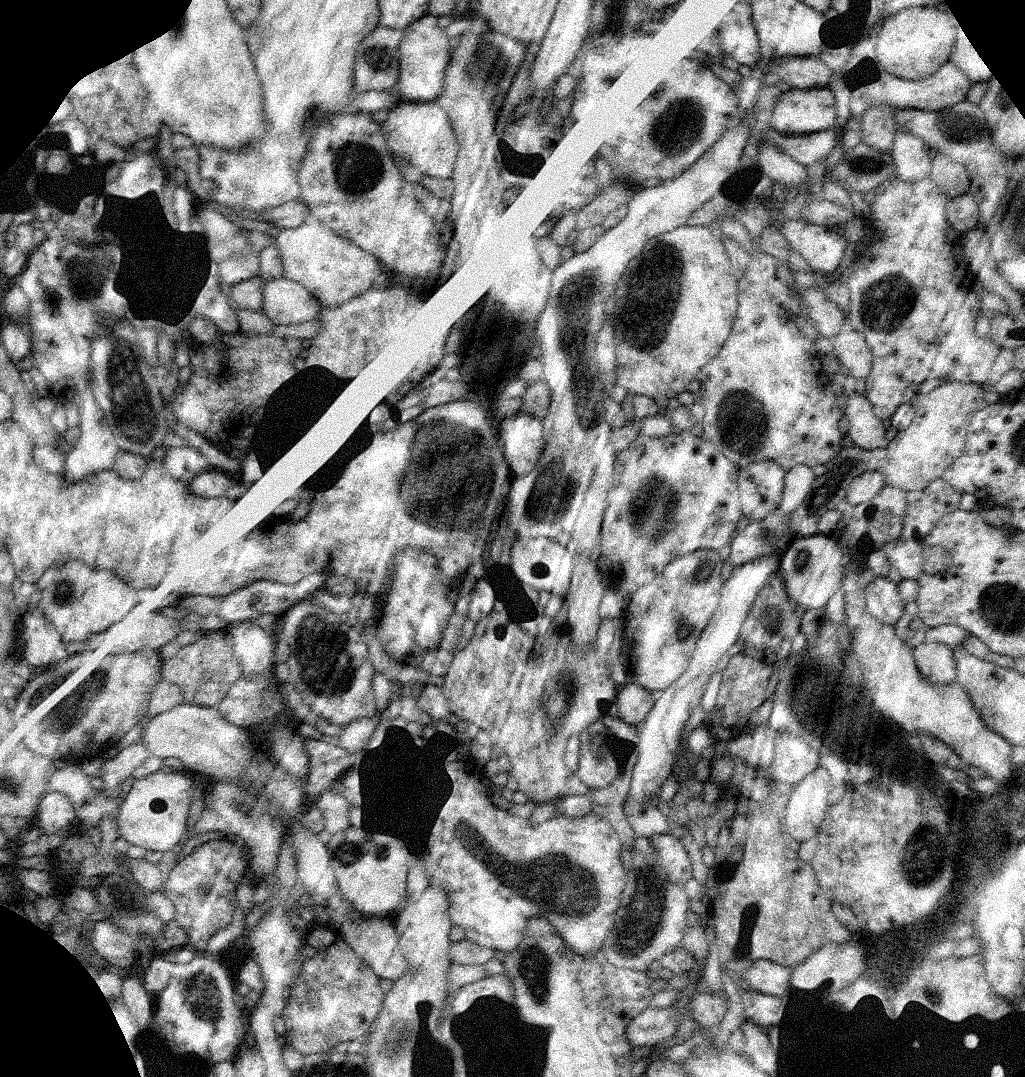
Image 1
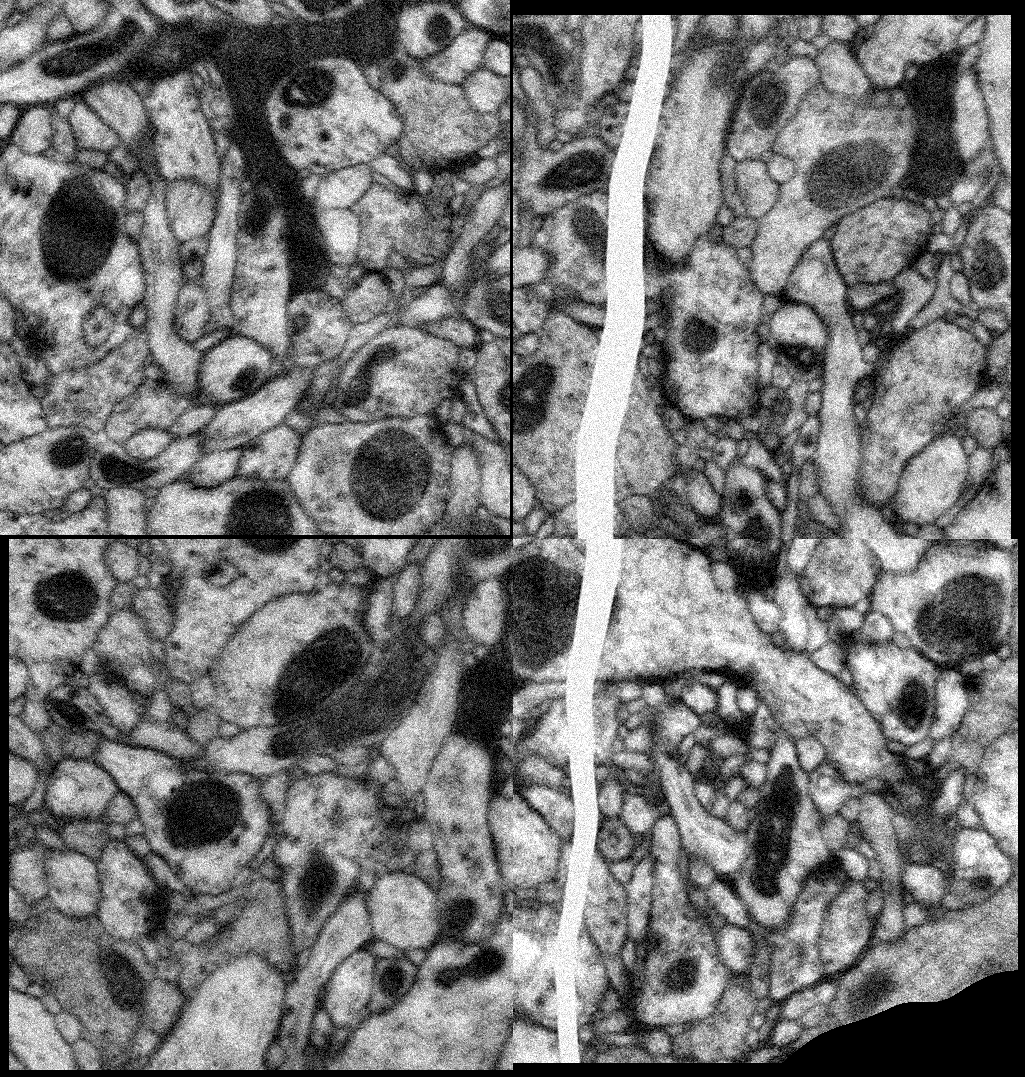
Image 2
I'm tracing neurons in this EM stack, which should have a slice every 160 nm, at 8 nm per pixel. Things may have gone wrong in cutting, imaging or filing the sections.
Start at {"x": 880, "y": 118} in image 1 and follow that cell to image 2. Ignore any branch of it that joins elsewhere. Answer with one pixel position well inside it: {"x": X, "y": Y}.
{"x": 41, "y": 594}

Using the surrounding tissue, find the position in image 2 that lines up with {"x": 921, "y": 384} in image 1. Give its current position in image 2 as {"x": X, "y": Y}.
{"x": 45, "y": 523}

